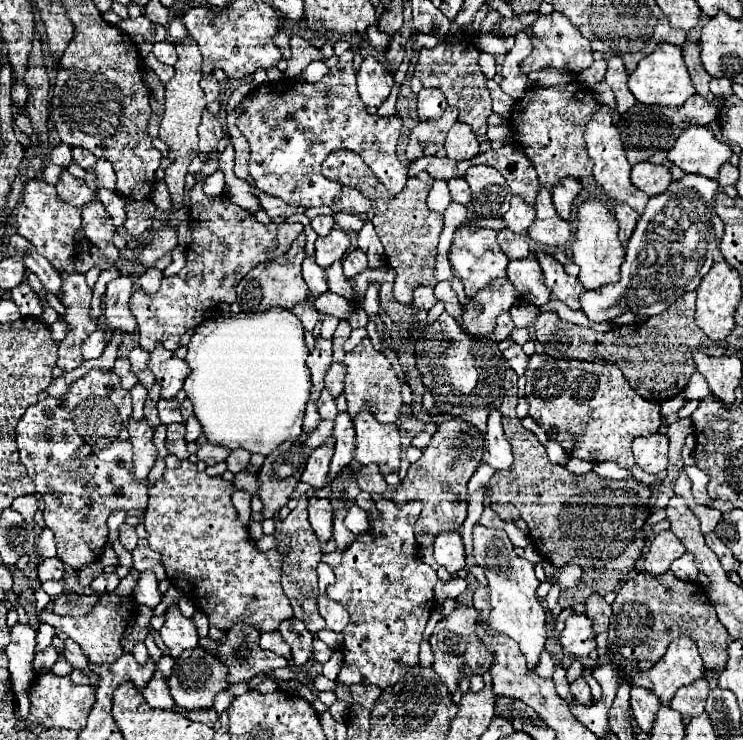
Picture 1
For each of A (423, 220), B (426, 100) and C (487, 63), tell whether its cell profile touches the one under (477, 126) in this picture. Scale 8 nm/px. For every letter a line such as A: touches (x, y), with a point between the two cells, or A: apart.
A: apart
B: touches (441, 93)
C: touches (480, 67)

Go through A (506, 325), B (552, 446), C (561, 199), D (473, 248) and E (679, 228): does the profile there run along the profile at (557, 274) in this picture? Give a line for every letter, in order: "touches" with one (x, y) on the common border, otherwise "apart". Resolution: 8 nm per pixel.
A: apart
B: apart
C: apart
D: apart
E: touches (578, 299)

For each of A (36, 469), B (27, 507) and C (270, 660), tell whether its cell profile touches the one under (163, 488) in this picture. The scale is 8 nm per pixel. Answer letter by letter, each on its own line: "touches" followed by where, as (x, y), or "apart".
A: touches (148, 498)
B: apart
C: touches (244, 624)

